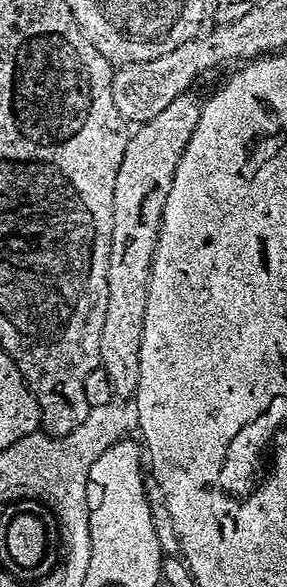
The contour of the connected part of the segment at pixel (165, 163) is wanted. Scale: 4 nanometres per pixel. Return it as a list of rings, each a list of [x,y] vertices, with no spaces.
[[[194,92],[180,93],[153,119],[142,122],[130,134],[115,177],[111,253],[107,265],[107,314],[104,315],[100,335],[99,365],[107,371],[113,394],[118,400],[128,400],[137,391],[150,263],[157,246],[167,193],[179,159],[198,126],[202,104]]]

